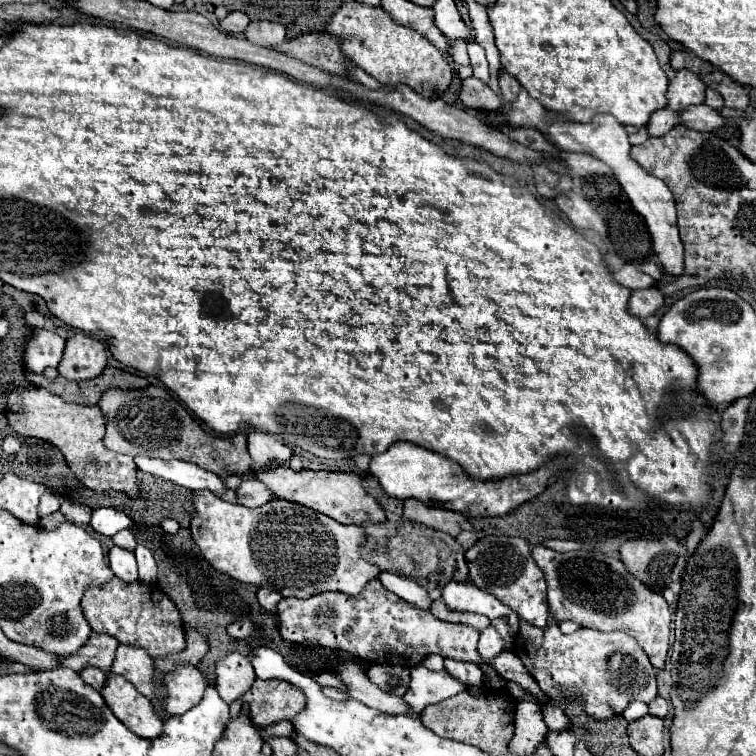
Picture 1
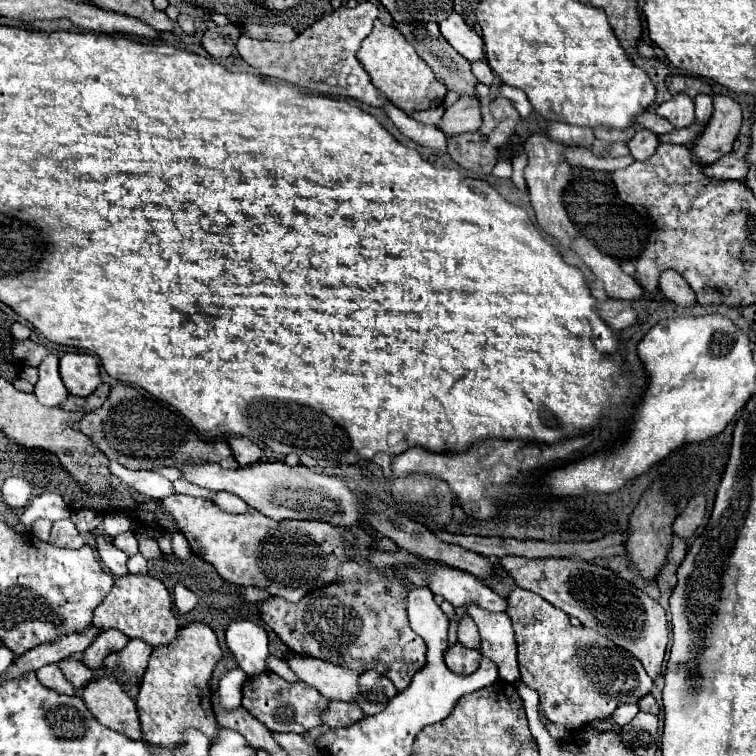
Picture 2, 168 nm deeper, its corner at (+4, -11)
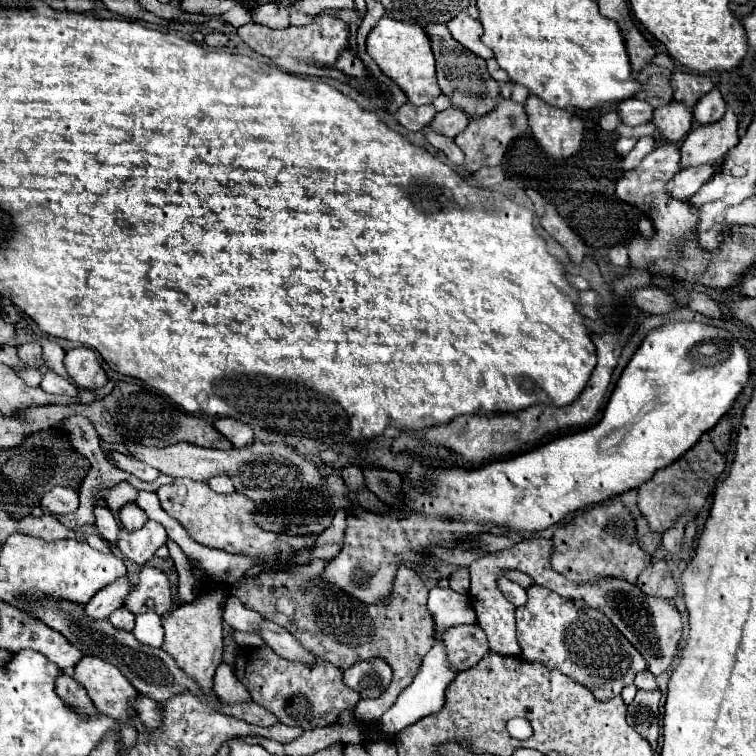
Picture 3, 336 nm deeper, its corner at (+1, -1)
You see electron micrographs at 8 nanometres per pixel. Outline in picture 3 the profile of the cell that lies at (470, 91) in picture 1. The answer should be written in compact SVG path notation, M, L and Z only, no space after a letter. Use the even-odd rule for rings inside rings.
M448 108L444 112L438 112L434 116L434 120L430 122L430 128L442 136L448 136L448 138L456 138L456 134L460 134L466 126L468 126L470 118L468 114L464 114L462 110L458 108Z

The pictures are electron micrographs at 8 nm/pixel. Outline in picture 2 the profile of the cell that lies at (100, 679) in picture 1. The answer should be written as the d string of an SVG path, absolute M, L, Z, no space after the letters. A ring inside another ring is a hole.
M65 658L59 662L59 668L63 670L65 678L77 688L85 688L85 684L89 684L89 680L93 678L93 670L89 670L83 662L75 660L75 658Z

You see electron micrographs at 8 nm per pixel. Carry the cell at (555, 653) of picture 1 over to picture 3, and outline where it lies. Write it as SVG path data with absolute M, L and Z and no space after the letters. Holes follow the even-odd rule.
M538 584L530 586L526 592L526 606L516 608L516 638L524 660L558 668L568 678L586 686L600 700L618 696L624 686L634 682L638 672L648 668L640 652L598 610L588 606L576 608L572 600Z

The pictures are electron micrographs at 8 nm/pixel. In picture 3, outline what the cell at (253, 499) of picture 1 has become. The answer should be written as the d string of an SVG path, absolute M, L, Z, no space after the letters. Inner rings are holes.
M214 476L208 480L208 486L218 492L218 494L228 494L228 492L234 492L234 484L228 476Z

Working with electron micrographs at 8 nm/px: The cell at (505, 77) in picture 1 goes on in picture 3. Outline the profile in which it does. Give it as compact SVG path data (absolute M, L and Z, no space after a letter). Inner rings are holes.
M502 100L494 112L478 118L478 120L472 120L468 124L468 128L462 130L456 136L454 142L464 152L468 170L470 172L476 172L482 166L500 166L502 164L502 158L504 158L504 152L510 146L510 142L514 138L522 136L526 132L526 128L528 128L528 120L526 120L524 106L518 104L518 102L514 102L514 100Z

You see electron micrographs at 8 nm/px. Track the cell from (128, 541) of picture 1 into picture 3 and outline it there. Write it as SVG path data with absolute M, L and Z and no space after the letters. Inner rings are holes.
M128 502L120 512L120 522L122 522L122 528L128 530L128 532L134 532L134 530L140 530L146 522L148 522L148 516L144 514L142 508L138 508L136 502Z

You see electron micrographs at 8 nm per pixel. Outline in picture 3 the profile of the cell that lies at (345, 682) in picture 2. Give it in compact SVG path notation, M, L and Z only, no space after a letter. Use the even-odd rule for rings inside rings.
M262 620L260 622L260 638L282 658L288 660L298 660L304 664L312 664L316 660L316 656L308 650L304 650L304 646L282 626L270 622L270 620Z

